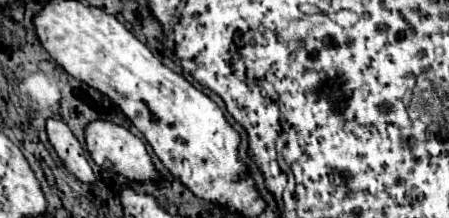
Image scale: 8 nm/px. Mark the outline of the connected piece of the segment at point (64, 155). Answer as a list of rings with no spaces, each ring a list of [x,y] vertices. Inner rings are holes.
[[[48,119],[46,129],[48,129],[48,139],[50,139],[54,151],[58,153],[58,157],[62,159],[64,167],[70,173],[74,173],[82,183],[94,183],[96,175],[86,159],[86,153],[82,151],[82,145],[78,143],[78,139],[70,131],[70,127],[64,121]]]

